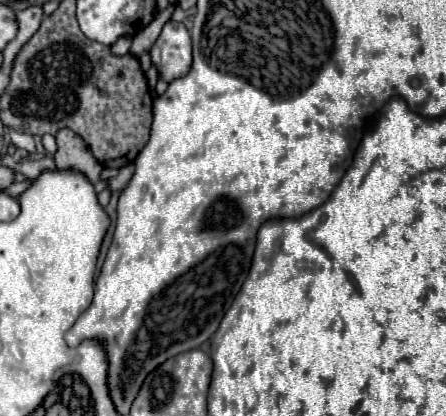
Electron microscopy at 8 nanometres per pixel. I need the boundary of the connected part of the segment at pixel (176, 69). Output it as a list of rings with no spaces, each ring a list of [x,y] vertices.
[[[167,22],[163,26],[159,40],[151,48],[151,62],[167,84],[189,72],[191,36],[181,22]]]

